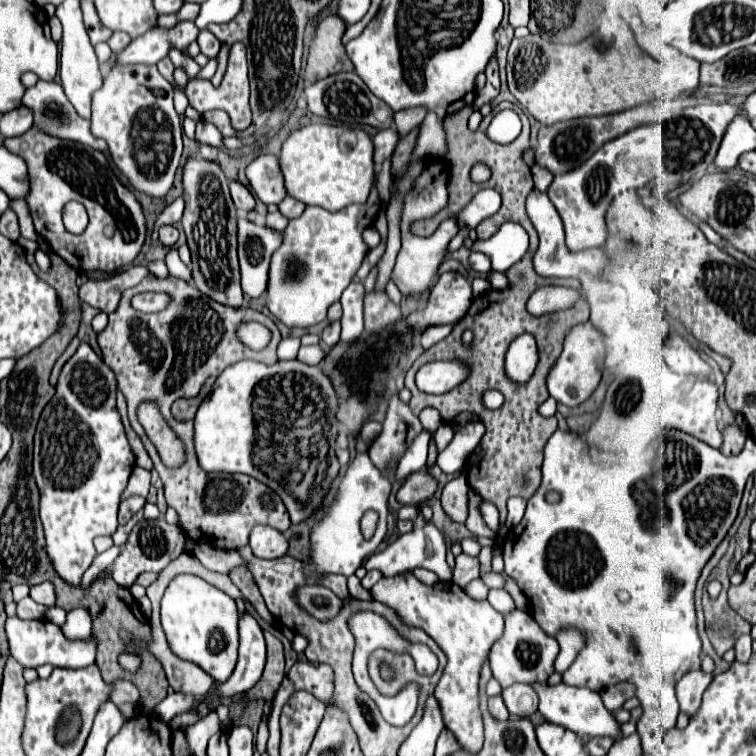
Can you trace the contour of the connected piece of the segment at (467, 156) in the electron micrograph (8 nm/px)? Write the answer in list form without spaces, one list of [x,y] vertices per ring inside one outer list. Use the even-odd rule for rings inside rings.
[[[500,102],[496,108],[492,108],[492,112],[488,116],[484,116],[484,120],[482,120],[482,124],[480,124],[480,128],[476,132],[468,130],[468,116],[470,116],[470,108],[462,108],[456,114],[450,114],[450,116],[444,118],[444,122],[446,122],[446,134],[448,134],[448,154],[446,154],[446,160],[450,162],[450,168],[448,168],[448,172],[450,172],[450,184],[448,184],[448,188],[450,188],[450,204],[444,210],[440,210],[438,214],[434,214],[434,216],[430,216],[426,220],[416,220],[412,224],[412,228],[410,228],[410,232],[416,234],[416,236],[430,236],[442,220],[446,220],[448,216],[460,212],[472,200],[472,190],[492,188],[492,190],[496,190],[502,196],[502,206],[496,212],[496,216],[490,216],[490,218],[486,218],[486,220],[482,220],[478,224],[478,228],[476,228],[478,236],[488,236],[488,230],[498,230],[504,222],[512,220],[512,222],[518,222],[518,224],[524,226],[524,230],[530,234],[530,250],[536,250],[536,246],[538,246],[538,234],[536,234],[536,230],[530,224],[530,218],[526,216],[526,196],[534,188],[534,182],[532,182],[530,168],[522,162],[522,152],[524,152],[524,148],[530,146],[530,142],[528,142],[528,136],[530,136],[528,116],[524,114],[524,110],[520,106],[516,106],[512,102]],[[506,108],[514,110],[520,116],[520,120],[522,120],[522,132],[510,144],[496,144],[496,142],[492,142],[486,136],[486,130],[488,130],[488,124],[492,122],[492,118],[498,112],[506,110]],[[476,162],[484,162],[492,170],[492,178],[486,184],[474,184],[470,180],[470,168]]]

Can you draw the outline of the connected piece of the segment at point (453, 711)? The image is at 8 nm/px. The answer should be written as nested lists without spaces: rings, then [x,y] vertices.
[[[414,574],[382,578],[372,586],[372,596],[398,612],[398,616],[416,628],[426,630],[426,634],[440,646],[446,654],[448,664],[436,686],[436,700],[440,704],[444,724],[466,752],[478,752],[484,744],[484,724],[478,708],[478,676],[480,666],[486,660],[492,644],[502,636],[504,616],[494,610],[486,600],[476,602],[464,594],[454,582],[438,582],[426,586],[414,578]]]

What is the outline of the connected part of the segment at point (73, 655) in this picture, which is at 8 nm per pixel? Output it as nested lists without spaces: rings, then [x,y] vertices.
[[[8,618],[6,620],[6,634],[10,642],[12,656],[24,668],[38,668],[42,664],[52,664],[60,668],[86,668],[96,662],[96,638],[90,636],[86,640],[68,640],[60,626],[54,626],[48,620],[22,620],[22,618]]]

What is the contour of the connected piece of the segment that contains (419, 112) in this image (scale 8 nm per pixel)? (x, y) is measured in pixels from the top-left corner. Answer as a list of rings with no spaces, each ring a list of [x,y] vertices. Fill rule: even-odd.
[[[422,106],[420,108],[404,108],[404,110],[396,112],[394,120],[396,120],[396,128],[398,128],[400,136],[404,136],[412,128],[416,128],[424,120],[426,114],[428,114],[428,110],[422,108]]]

